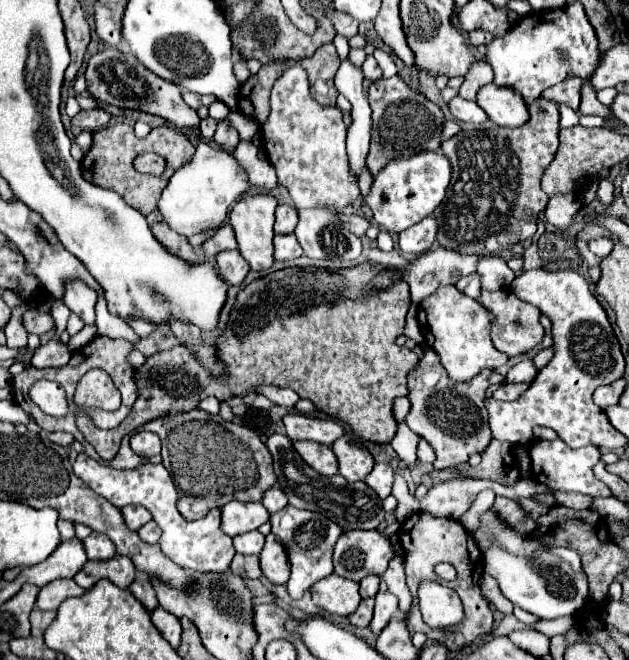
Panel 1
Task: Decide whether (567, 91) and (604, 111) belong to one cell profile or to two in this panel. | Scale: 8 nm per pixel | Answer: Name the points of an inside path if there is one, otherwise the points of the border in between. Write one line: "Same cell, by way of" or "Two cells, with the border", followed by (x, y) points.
Two cells, with the border (578, 111), (581, 102), (581, 89), (583, 86), (583, 81)

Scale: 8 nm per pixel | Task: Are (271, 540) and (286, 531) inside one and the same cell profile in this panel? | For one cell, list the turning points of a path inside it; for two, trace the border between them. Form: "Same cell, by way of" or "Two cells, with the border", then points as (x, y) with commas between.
Two cells, with the border (272, 532), (286, 549), (287, 559), (290, 561), (291, 566), (290, 579), (283, 587)

